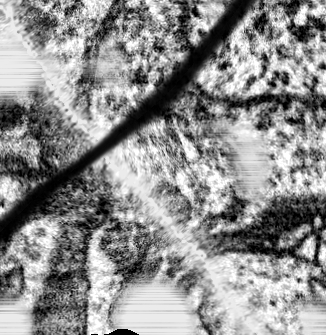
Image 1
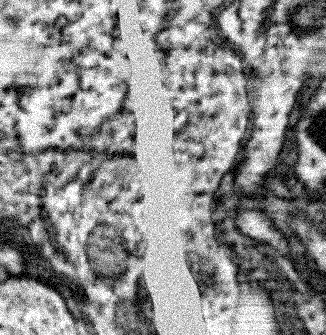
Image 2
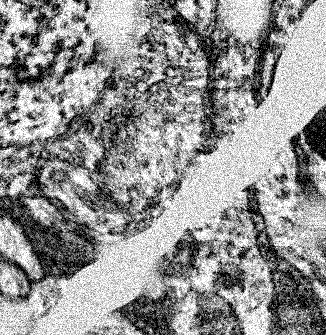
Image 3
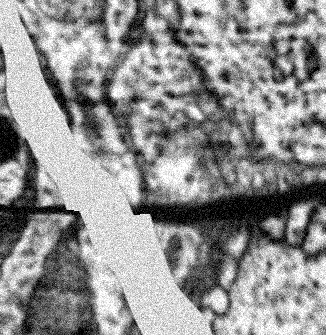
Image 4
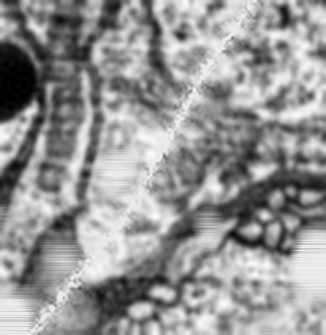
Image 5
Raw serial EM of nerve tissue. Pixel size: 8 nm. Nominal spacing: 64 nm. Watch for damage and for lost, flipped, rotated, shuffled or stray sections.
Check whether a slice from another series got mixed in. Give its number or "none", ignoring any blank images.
none

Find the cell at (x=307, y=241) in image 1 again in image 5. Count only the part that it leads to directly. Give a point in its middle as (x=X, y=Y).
(x=290, y=241)

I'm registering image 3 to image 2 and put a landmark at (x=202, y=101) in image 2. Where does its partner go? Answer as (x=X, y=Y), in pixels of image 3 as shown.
(x=158, y=73)

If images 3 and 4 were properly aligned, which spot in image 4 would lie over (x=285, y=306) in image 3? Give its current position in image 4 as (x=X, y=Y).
(x=69, y=278)

